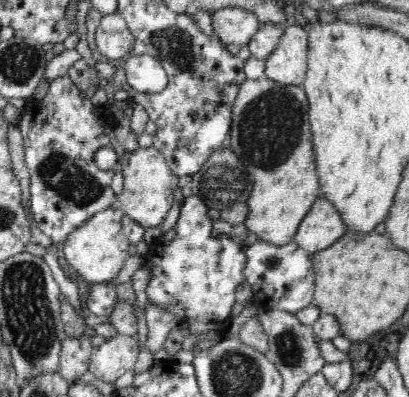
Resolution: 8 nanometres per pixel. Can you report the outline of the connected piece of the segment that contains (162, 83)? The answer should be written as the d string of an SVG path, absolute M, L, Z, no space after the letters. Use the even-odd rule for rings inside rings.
M149 54L133 55L125 61L127 82L142 93L157 93L167 88L169 77L157 57Z

